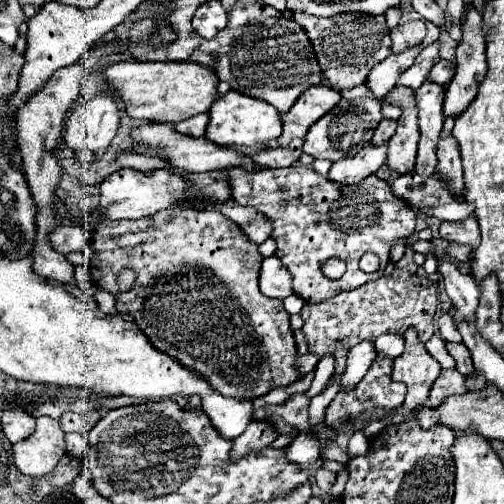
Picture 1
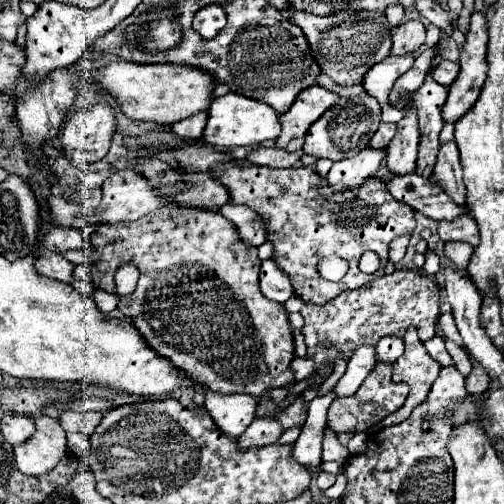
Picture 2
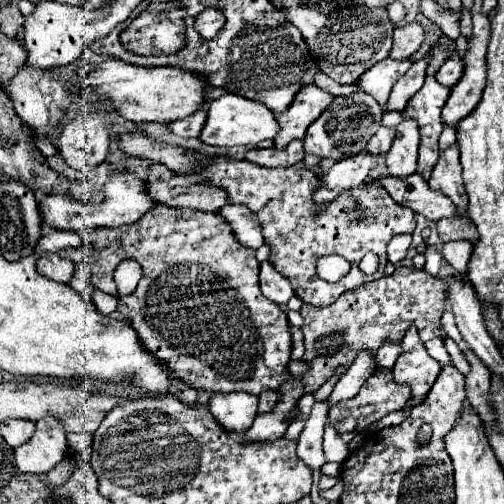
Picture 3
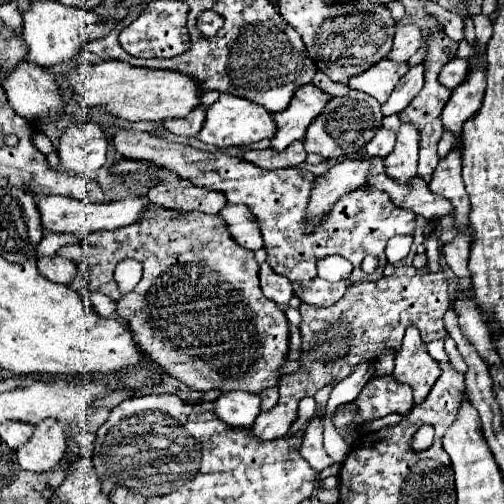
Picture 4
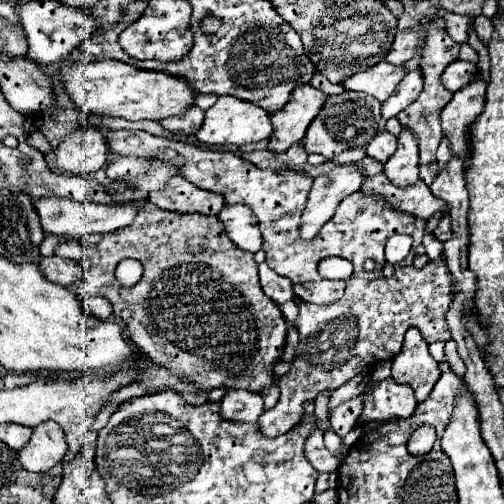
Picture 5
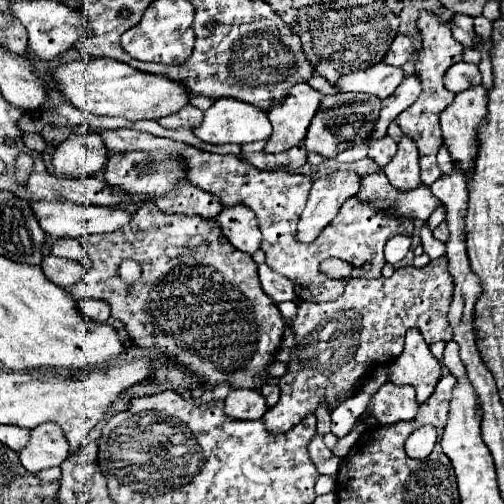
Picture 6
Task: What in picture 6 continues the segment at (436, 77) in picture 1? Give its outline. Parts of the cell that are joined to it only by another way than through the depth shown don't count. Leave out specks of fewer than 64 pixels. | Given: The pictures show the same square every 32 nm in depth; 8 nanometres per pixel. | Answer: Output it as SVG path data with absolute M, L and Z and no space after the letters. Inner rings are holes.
M460 62L460 64L454 64L452 68L448 68L446 76L444 76L444 84L448 90L452 90L454 94L466 90L466 88L472 88L472 86L478 86L482 80L480 76L480 70L476 64L468 64L468 62Z

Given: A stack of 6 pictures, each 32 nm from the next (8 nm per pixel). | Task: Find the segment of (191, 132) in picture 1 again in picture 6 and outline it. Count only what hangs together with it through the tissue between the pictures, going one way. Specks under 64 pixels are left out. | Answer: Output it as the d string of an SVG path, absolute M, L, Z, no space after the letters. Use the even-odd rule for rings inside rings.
M184 106L182 110L178 110L178 112L174 112L174 114L170 114L170 116L164 116L164 118L160 118L158 120L158 124L160 126L164 126L164 128L180 128L180 126L186 126L186 128L196 128L198 124L200 124L200 120L202 120L202 110L198 110L198 108L194 108L194 106Z

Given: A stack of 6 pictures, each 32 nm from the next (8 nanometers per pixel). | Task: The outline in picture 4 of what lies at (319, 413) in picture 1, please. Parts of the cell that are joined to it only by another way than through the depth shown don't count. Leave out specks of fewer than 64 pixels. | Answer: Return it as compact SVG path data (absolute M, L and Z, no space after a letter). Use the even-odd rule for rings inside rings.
M314 416L308 422L308 430L304 434L300 454L304 456L304 460L308 460L308 464L316 472L322 472L324 468L330 468L334 464L334 460L326 454L326 450L322 446L322 418L320 416Z

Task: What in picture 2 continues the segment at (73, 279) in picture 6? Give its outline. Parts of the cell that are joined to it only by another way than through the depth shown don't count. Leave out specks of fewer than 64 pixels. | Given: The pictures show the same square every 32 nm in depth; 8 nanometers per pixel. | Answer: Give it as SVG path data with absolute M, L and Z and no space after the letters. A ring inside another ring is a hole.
M42 248L40 256L36 258L36 270L38 270L38 274L48 276L52 280L72 284L74 264L68 262L68 260L64 260L64 256L58 254L58 252L50 252L50 250Z

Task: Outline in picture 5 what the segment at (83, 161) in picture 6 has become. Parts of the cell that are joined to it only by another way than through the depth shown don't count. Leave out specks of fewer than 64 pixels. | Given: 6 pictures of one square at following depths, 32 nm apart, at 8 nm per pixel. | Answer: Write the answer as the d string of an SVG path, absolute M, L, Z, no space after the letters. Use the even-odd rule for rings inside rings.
M84 126L72 130L72 134L58 144L54 154L58 172L88 176L106 164L108 146L104 144L104 136L98 128Z

